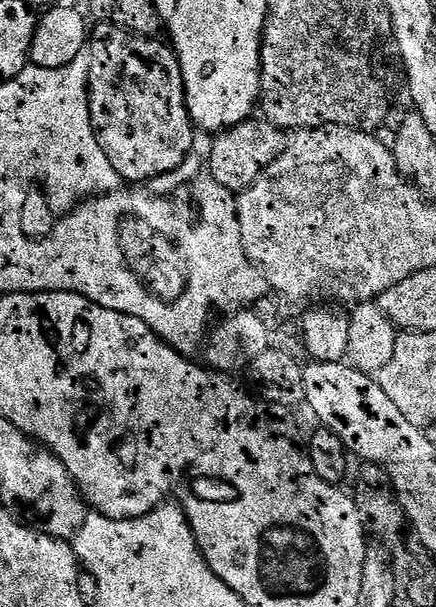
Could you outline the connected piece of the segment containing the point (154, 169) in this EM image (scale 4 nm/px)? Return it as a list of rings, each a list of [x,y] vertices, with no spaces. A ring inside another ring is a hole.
[[[99,22],[94,25],[93,35],[89,40],[89,52],[91,48],[91,60],[86,61],[87,66],[87,91],[91,97],[91,124],[95,128],[95,136],[101,142],[101,150],[113,162],[113,170],[117,170],[120,181],[123,182],[143,182],[139,180],[155,180],[158,176],[163,176],[166,172],[171,172],[174,168],[179,168],[183,164],[183,159],[191,152],[191,147],[195,144],[196,125],[193,123],[189,110],[187,109],[187,99],[183,89],[183,75],[179,59],[175,57],[174,51],[166,43],[163,44],[159,38],[148,38],[128,32],[125,28],[119,28],[116,24]]]

